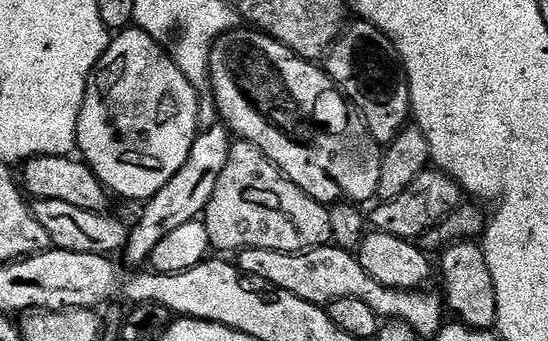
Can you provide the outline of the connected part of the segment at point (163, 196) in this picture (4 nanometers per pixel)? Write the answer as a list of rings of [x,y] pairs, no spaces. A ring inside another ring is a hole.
[[[219,123],[199,132],[192,143],[192,151],[188,151],[188,159],[184,159],[184,167],[180,167],[180,171],[176,171],[176,175],[172,175],[172,179],[168,179],[168,183],[164,183],[164,187],[160,187],[160,191],[156,191],[156,195],[141,206],[142,214],[138,222],[129,226],[124,248],[127,266],[145,266],[154,248],[168,233],[193,226],[197,222],[194,220],[205,214],[212,191],[216,191],[220,171],[224,171],[228,164],[231,144],[232,134],[225,124]]]

